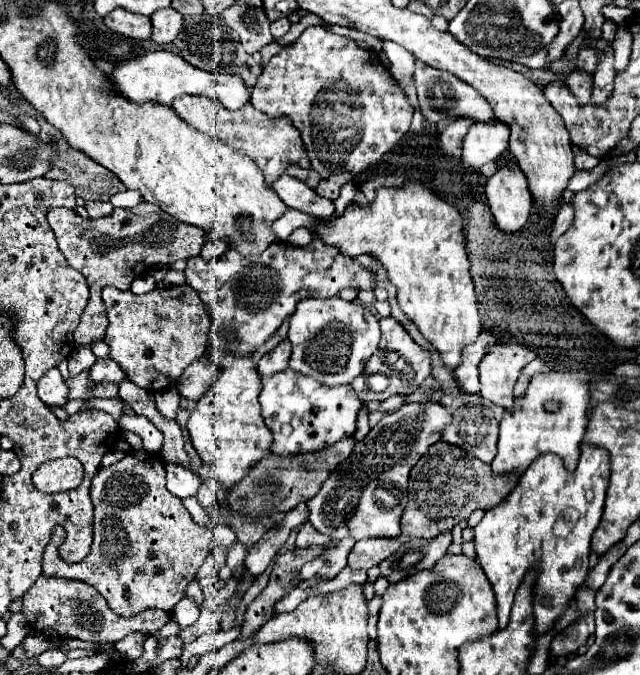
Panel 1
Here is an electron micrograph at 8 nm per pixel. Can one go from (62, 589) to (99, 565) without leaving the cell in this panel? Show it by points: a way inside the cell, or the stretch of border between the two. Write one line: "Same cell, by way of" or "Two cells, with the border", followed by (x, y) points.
Two cells, with the border (41, 573), (47, 574), (48, 576), (59, 576), (62, 578), (79, 580), (91, 584), (106, 599), (108, 606), (118, 616), (122, 616)

